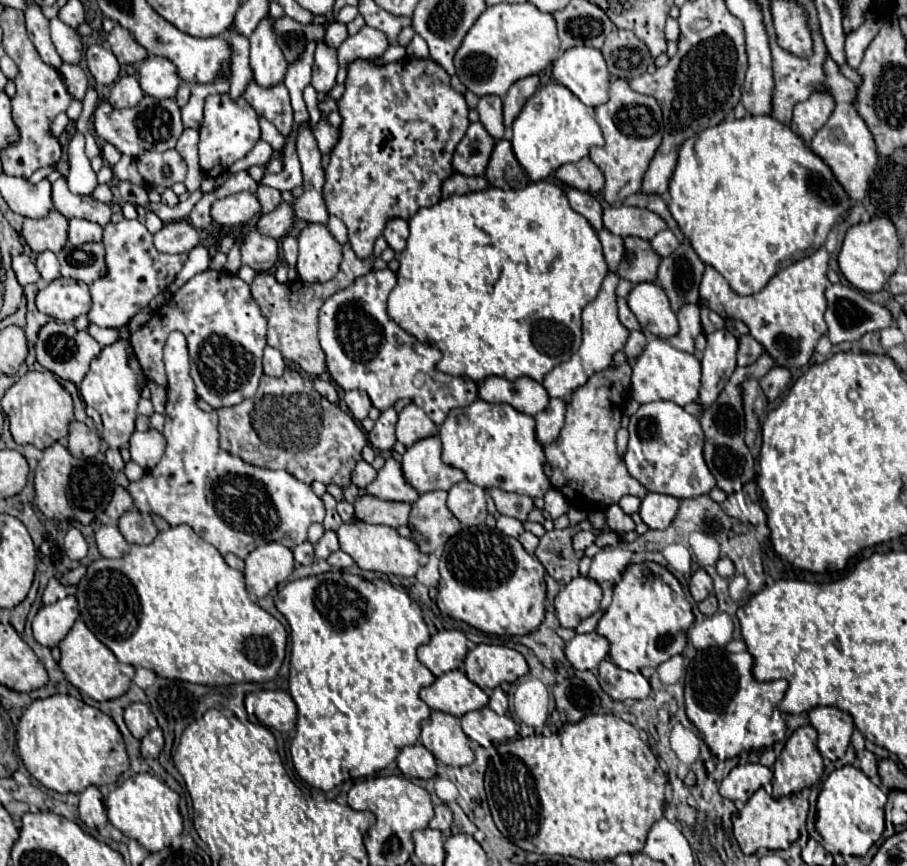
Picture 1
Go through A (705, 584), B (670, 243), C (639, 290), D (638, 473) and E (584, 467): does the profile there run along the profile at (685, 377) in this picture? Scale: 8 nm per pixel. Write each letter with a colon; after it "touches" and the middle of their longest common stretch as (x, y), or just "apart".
A: apart
B: apart
C: touches (658, 336)
D: touches (664, 399)
E: touches (630, 378)

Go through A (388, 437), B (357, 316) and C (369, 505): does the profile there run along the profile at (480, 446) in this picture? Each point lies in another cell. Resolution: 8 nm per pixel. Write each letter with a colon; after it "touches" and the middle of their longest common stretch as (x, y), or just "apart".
A: apart
B: touches (456, 408)
C: apart

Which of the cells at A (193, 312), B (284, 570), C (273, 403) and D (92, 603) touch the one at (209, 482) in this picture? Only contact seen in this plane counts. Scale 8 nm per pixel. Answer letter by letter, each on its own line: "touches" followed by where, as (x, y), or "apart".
A: touches (188, 360)
B: touches (269, 542)
C: touches (249, 461)
D: touches (200, 536)

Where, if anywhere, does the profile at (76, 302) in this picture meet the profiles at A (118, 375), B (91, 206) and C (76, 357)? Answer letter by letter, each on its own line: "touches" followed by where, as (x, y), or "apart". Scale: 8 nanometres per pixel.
A: apart
B: apart
C: touches (62, 321)

